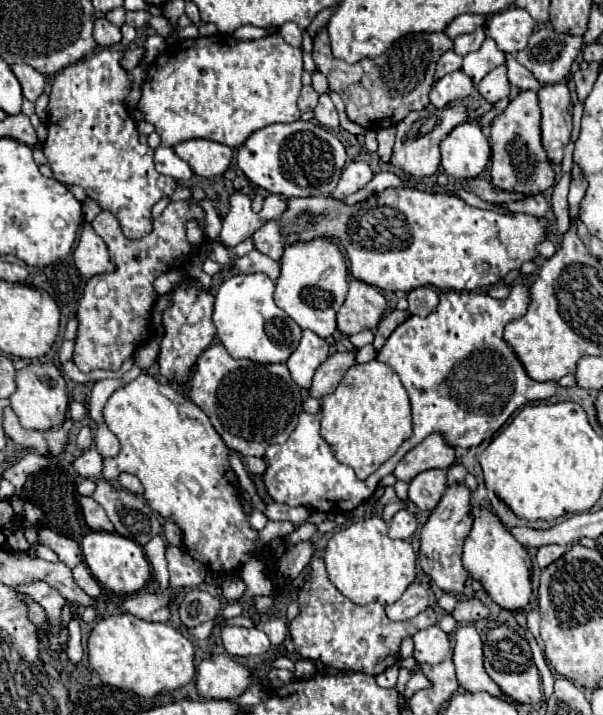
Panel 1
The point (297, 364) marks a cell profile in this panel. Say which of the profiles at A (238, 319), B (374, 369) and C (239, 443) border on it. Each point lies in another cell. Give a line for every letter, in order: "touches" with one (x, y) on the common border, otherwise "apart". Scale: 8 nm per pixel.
A: touches (295, 348)
B: apart
C: touches (293, 379)

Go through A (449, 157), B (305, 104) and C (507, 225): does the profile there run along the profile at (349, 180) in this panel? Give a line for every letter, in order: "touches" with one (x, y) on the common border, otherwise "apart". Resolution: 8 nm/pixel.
A: apart
B: apart
C: touches (336, 197)

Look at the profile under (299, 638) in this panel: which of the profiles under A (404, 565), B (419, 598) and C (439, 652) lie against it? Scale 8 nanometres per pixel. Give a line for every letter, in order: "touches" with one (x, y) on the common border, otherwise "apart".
A: touches (343, 593)
B: touches (404, 619)
C: touches (424, 629)

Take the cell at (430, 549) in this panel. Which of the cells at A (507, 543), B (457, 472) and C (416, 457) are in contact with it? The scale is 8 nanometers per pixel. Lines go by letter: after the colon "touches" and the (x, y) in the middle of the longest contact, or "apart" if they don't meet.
A: touches (464, 541)
B: touches (455, 483)
C: apart

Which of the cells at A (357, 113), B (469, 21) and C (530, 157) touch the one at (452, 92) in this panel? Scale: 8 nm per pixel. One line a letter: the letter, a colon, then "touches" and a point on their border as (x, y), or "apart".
A: touches (430, 91)
B: apart
C: apart

